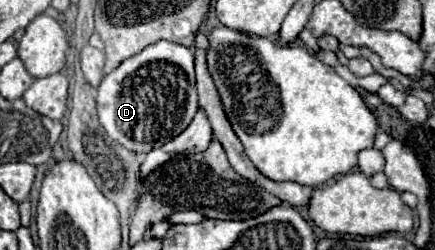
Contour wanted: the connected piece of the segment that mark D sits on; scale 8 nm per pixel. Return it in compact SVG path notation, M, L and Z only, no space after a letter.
M158 41L122 61L98 87L98 119L106 133L130 151L148 153L178 137L198 111L194 51L190 47Z

